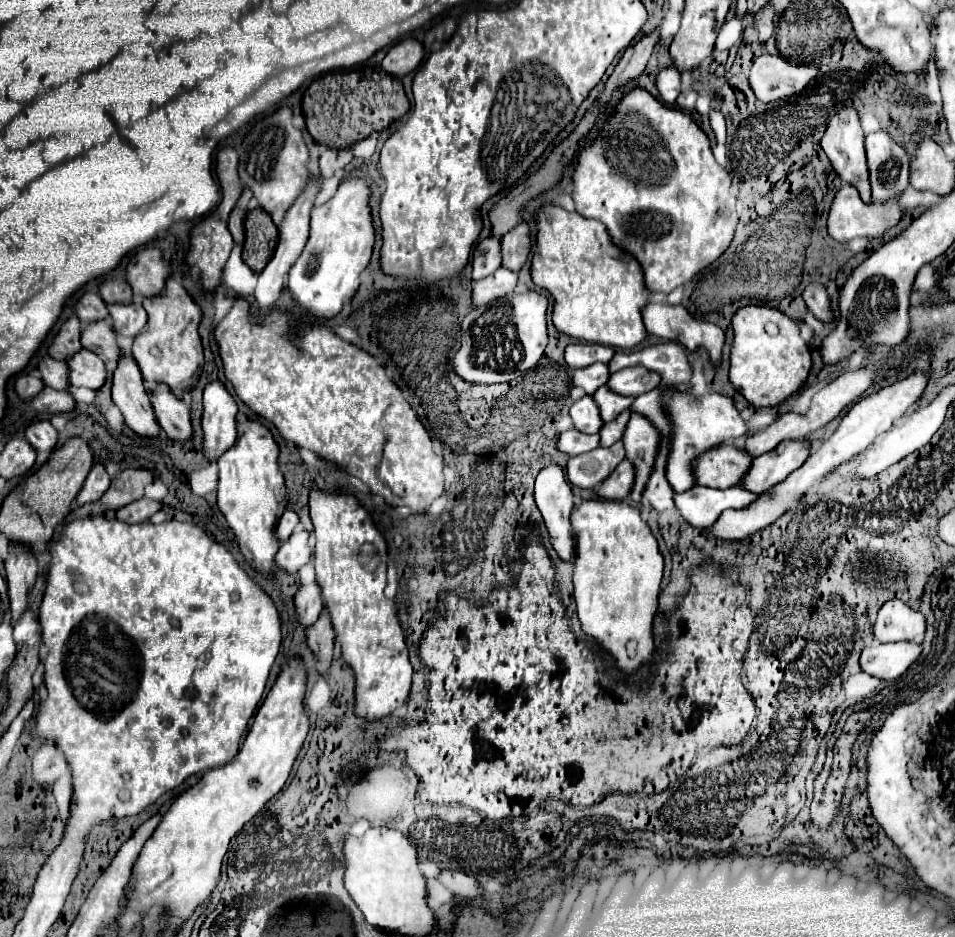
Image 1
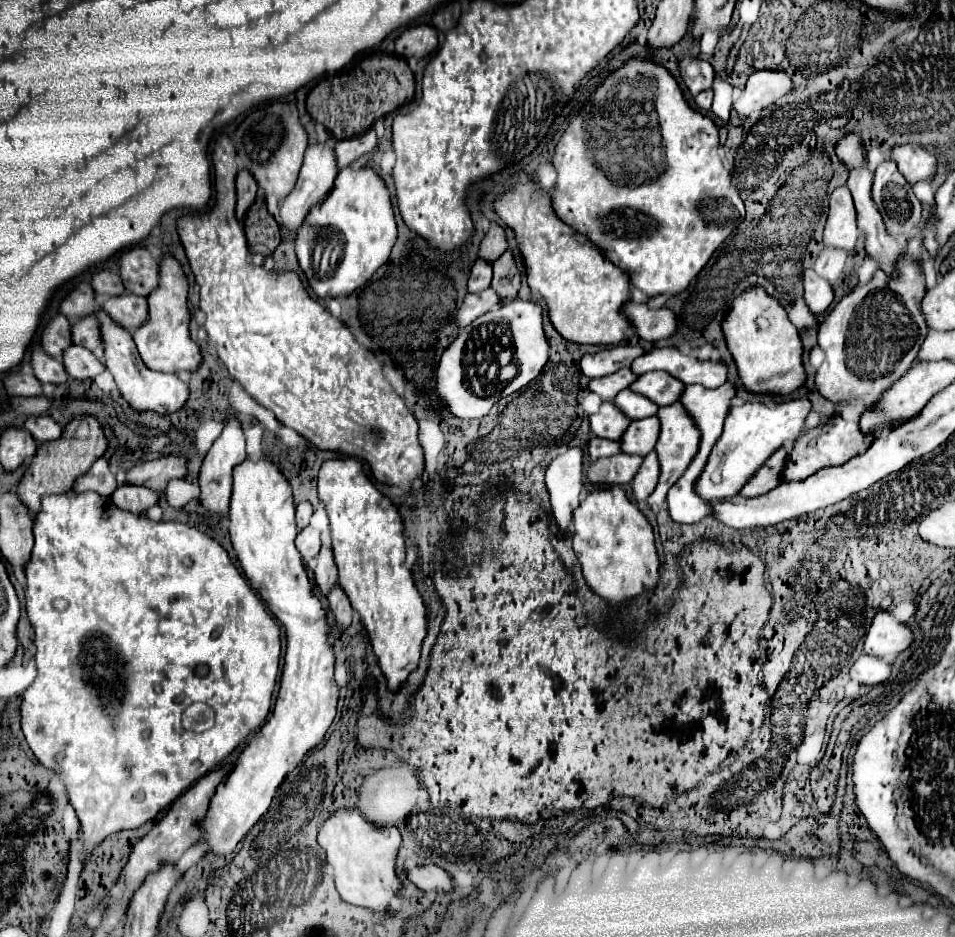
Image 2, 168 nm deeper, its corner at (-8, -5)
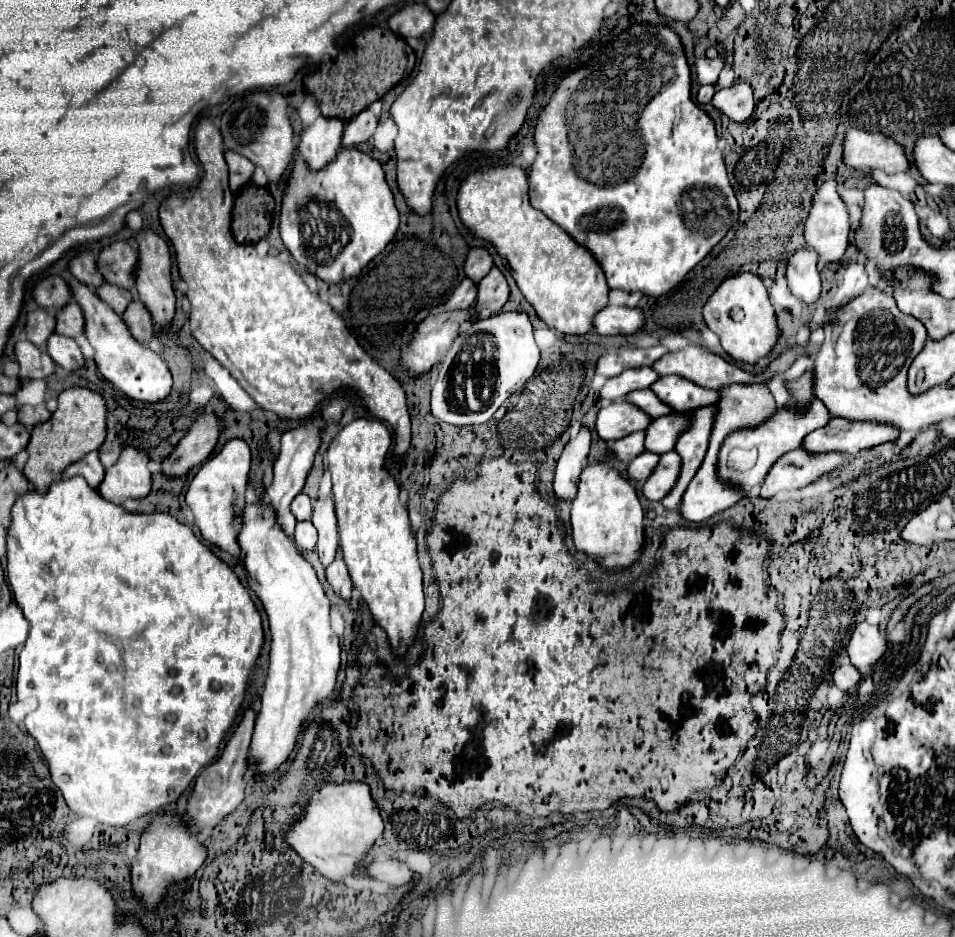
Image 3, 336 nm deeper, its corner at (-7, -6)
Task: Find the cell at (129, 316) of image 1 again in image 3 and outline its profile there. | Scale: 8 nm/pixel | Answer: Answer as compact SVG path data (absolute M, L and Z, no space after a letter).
M102 284L98 290L96 290L96 294L118 314L118 316L122 316L124 314L124 310L128 308L128 304L132 302L132 294L128 292L128 290L124 290L124 288L118 288L118 286L112 286L112 284Z

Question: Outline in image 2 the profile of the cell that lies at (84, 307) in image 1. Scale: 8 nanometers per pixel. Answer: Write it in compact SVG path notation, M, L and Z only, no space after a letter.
M81 281L61 303L59 303L59 311L69 319L81 319L87 313L95 313L99 311L99 305L95 301L95 293L91 289L89 283Z

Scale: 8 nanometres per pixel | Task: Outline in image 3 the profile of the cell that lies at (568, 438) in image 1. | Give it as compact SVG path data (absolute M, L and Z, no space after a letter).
M632 432L630 436L624 436L620 440L608 442L608 452L622 462L630 462L640 452L644 452L644 432Z

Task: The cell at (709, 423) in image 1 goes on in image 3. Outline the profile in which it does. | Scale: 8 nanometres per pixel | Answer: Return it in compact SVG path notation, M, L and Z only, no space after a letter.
M812 398L812 404L808 404L808 412L804 412L804 416L796 416L796 412L784 412L784 406L778 406L766 424L758 424L756 428L740 428L728 434L718 452L718 476L724 480L724 484L732 484L732 488L738 492L748 494L762 484L764 476L782 454L800 448L804 436L826 426L828 420L830 412L818 398Z

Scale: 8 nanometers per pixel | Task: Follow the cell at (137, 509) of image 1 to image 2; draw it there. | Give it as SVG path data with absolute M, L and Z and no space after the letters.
M121 483L115 491L111 501L131 513L145 513L147 507L155 505L159 499L157 491L149 489L149 487L141 487L141 485L131 485L131 483Z

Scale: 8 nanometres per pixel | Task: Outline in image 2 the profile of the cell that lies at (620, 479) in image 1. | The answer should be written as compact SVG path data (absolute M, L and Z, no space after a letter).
M651 451L649 455L645 455L645 461L641 465L641 471L635 475L633 479L633 497L637 501L645 501L653 489L657 487L657 479L659 479L659 459L657 453Z

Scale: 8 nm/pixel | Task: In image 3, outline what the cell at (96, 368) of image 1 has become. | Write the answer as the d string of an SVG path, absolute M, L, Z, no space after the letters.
M54 334L48 338L48 354L50 358L62 366L68 372L76 372L84 368L84 356L80 346L74 342L74 338L64 338L60 334Z

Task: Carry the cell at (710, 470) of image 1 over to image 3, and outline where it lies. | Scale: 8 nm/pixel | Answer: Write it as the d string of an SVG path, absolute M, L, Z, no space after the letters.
M802 448L792 450L780 456L780 460L776 460L776 464L770 468L760 488L760 498L774 498L778 494L804 488L810 482L814 482L818 476L834 470L844 462L846 456L838 452L812 456Z

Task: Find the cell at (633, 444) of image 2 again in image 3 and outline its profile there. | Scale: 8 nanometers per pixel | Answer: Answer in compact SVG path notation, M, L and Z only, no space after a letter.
M668 414L652 420L646 428L644 448L656 454L664 454L674 448L676 438L686 428L686 414Z

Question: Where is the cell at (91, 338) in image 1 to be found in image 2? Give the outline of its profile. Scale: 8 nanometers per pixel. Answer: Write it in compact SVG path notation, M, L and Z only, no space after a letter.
M85 315L77 319L71 325L71 339L75 345L87 347L89 351L97 353L103 347L103 341L99 335L99 321L95 319L95 315Z

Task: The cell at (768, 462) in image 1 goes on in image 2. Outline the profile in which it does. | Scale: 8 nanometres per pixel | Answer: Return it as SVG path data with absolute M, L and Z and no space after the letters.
M833 415L831 423L821 423L819 427L807 431L805 435L801 435L801 439L795 441L795 447L785 465L785 481L805 479L813 475L819 467L825 467L825 465L841 465L849 461L851 457L865 453L867 447L873 443L873 439L875 437L871 433L861 433L857 423L845 421L841 415Z

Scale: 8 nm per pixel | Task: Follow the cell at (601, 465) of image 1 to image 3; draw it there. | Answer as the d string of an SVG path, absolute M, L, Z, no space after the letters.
M642 452L640 456L636 456L636 460L628 462L628 478L636 480L636 482L644 482L656 468L658 458L660 456L652 454L652 452Z

